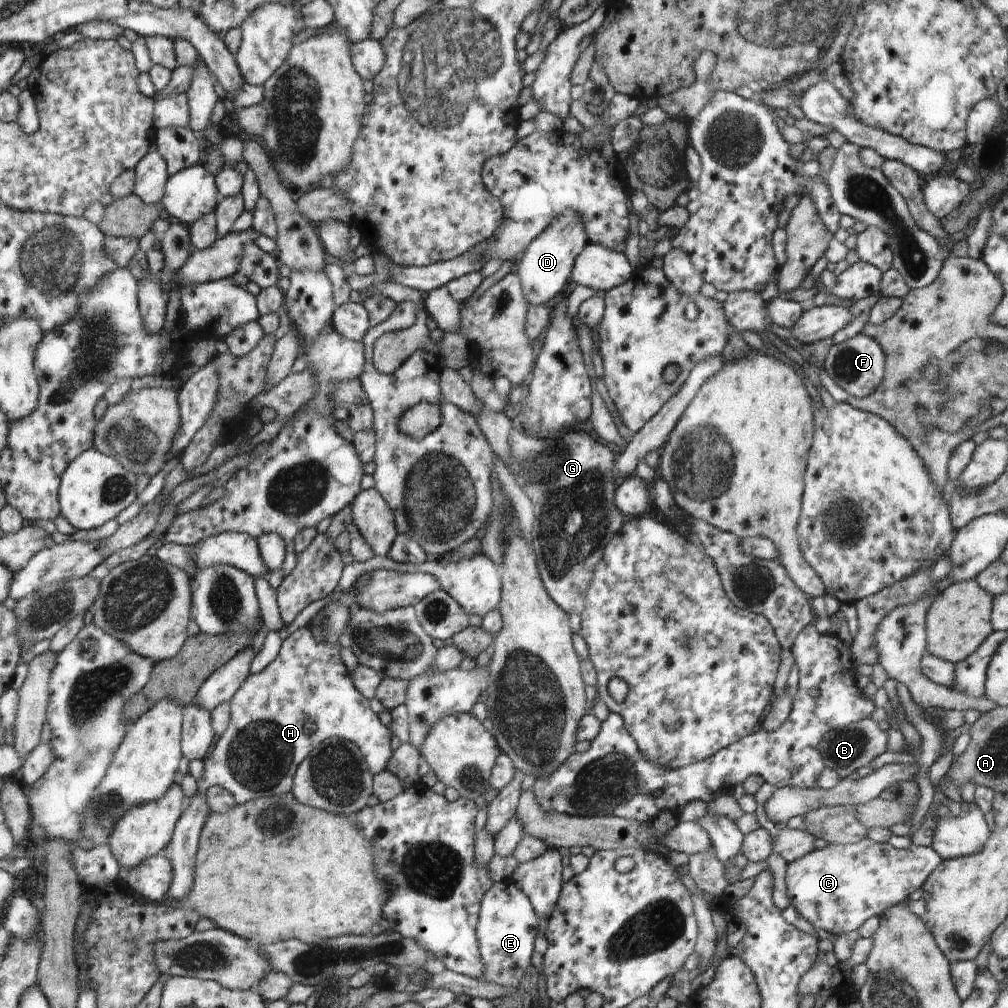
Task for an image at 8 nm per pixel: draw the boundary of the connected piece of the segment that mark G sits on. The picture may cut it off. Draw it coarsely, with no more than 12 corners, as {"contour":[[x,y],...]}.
{"contour":[[510,429],[546,590],[581,614],[622,528],[623,478],[588,432]]}

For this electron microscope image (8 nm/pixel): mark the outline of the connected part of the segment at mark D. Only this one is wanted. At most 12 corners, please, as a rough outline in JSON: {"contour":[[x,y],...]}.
{"contour":[[566,209],[514,269],[525,299],[560,293],[588,244],[583,216]]}

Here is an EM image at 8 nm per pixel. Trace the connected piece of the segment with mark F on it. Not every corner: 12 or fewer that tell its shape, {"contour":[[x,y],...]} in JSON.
{"contour":[[862,332],[833,344],[822,366],[849,395],[882,382],[885,354]]}

